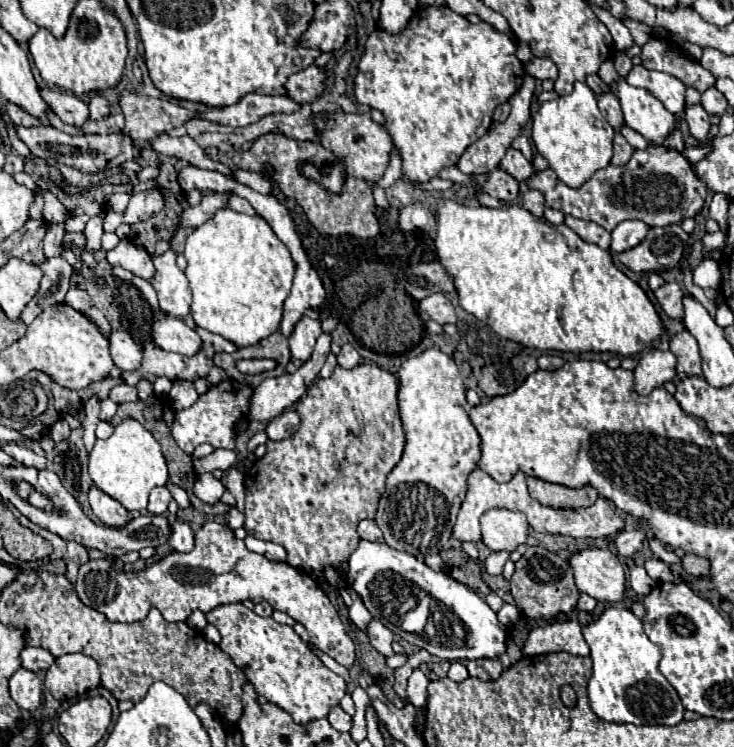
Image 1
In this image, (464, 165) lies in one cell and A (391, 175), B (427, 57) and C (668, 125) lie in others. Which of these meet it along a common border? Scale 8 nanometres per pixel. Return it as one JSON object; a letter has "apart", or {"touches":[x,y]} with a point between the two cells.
{"A":"apart","B":{"touches":[474,142]},"C":"apart"}

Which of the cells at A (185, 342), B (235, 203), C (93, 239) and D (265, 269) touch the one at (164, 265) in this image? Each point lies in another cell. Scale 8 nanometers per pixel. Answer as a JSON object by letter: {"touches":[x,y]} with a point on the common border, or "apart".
{"A":{"touches":[173,316]},"B":"apart","C":"apart","D":{"touches":[190,290]}}

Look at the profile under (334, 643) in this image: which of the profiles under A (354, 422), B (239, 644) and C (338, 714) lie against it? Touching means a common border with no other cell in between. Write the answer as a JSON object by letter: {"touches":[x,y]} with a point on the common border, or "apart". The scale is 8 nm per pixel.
{"A":{"touches":[297,569]},"B":{"touches":[222,604]},"C":"apart"}

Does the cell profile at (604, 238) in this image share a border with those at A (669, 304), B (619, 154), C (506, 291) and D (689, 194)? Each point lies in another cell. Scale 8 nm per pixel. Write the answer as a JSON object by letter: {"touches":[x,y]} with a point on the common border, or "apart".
{"A":"apart","B":"apart","C":{"touches":[584,239]},"D":{"touches":[590,221]}}

